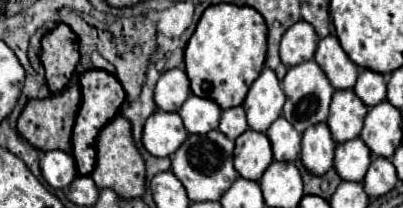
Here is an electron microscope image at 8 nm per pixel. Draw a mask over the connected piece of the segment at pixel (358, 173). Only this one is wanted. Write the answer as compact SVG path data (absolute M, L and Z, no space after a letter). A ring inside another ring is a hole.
M356 137L354 141L346 141L336 147L334 169L342 181L362 181L372 161L370 149L366 149L364 141Z

